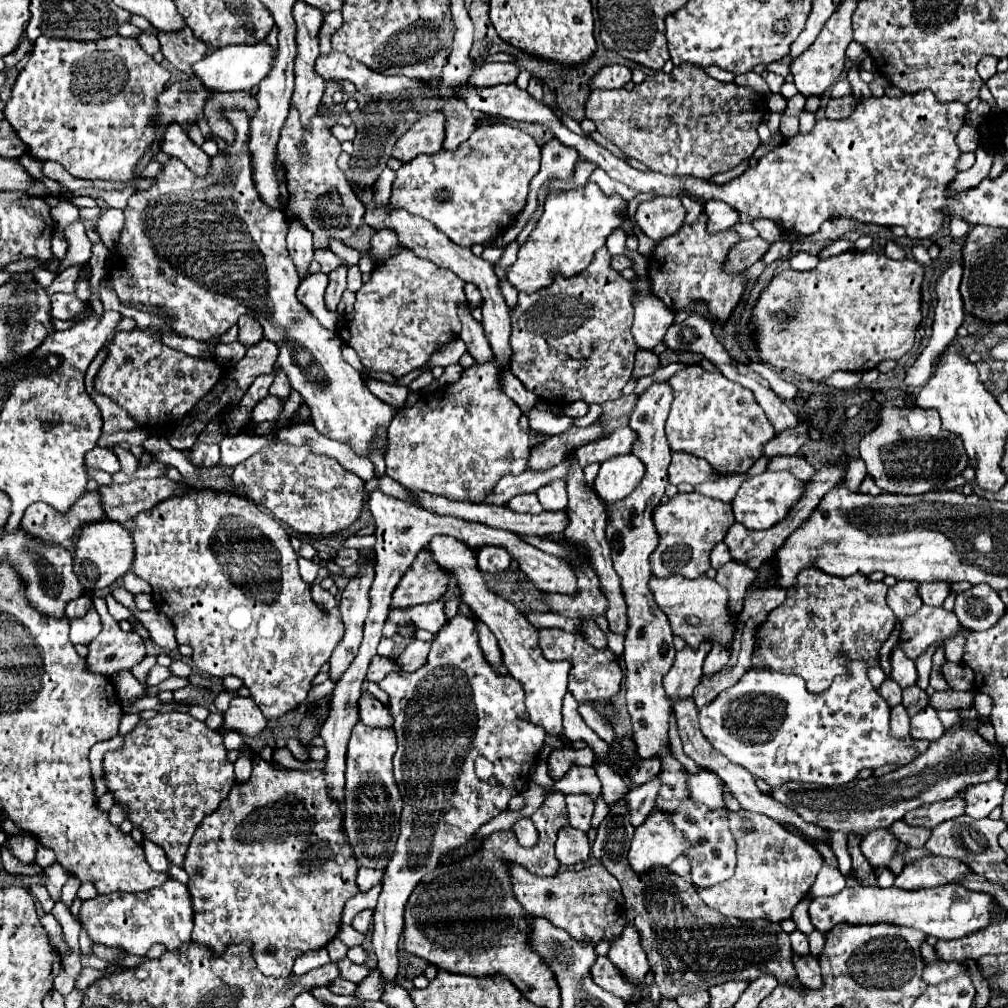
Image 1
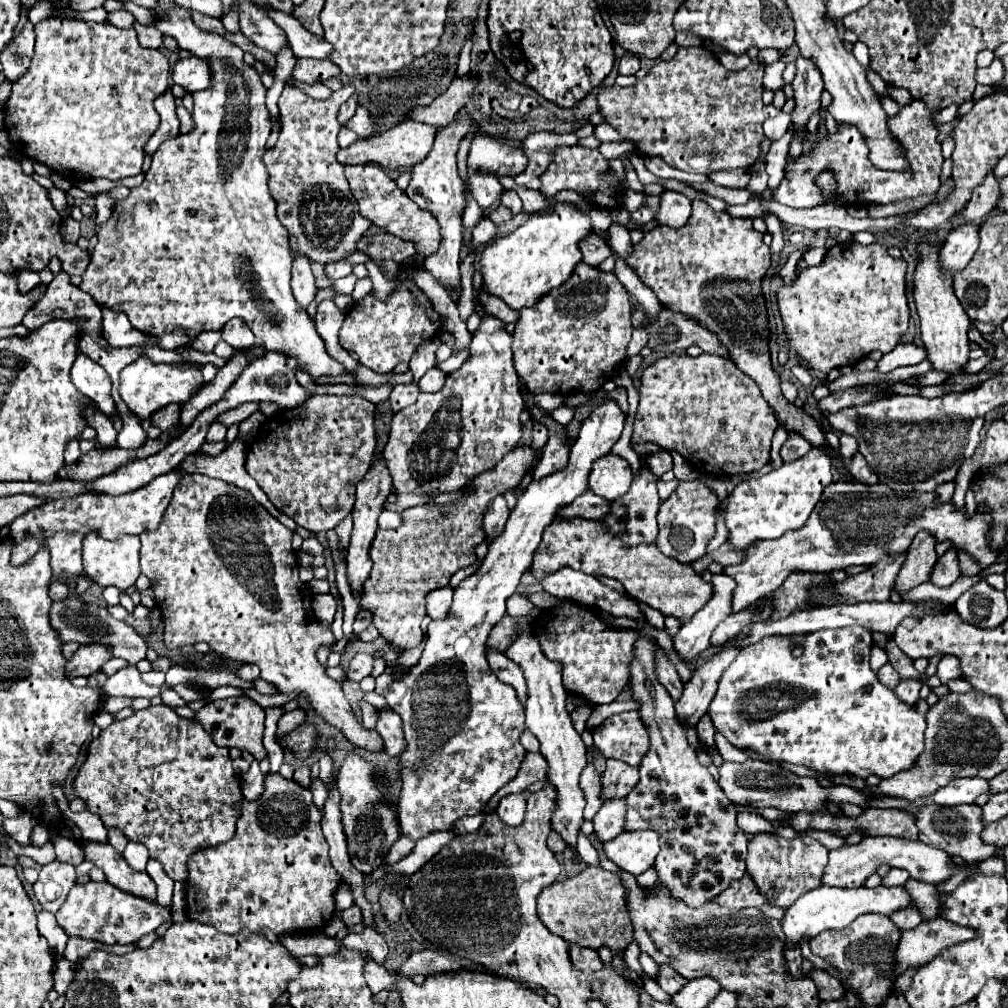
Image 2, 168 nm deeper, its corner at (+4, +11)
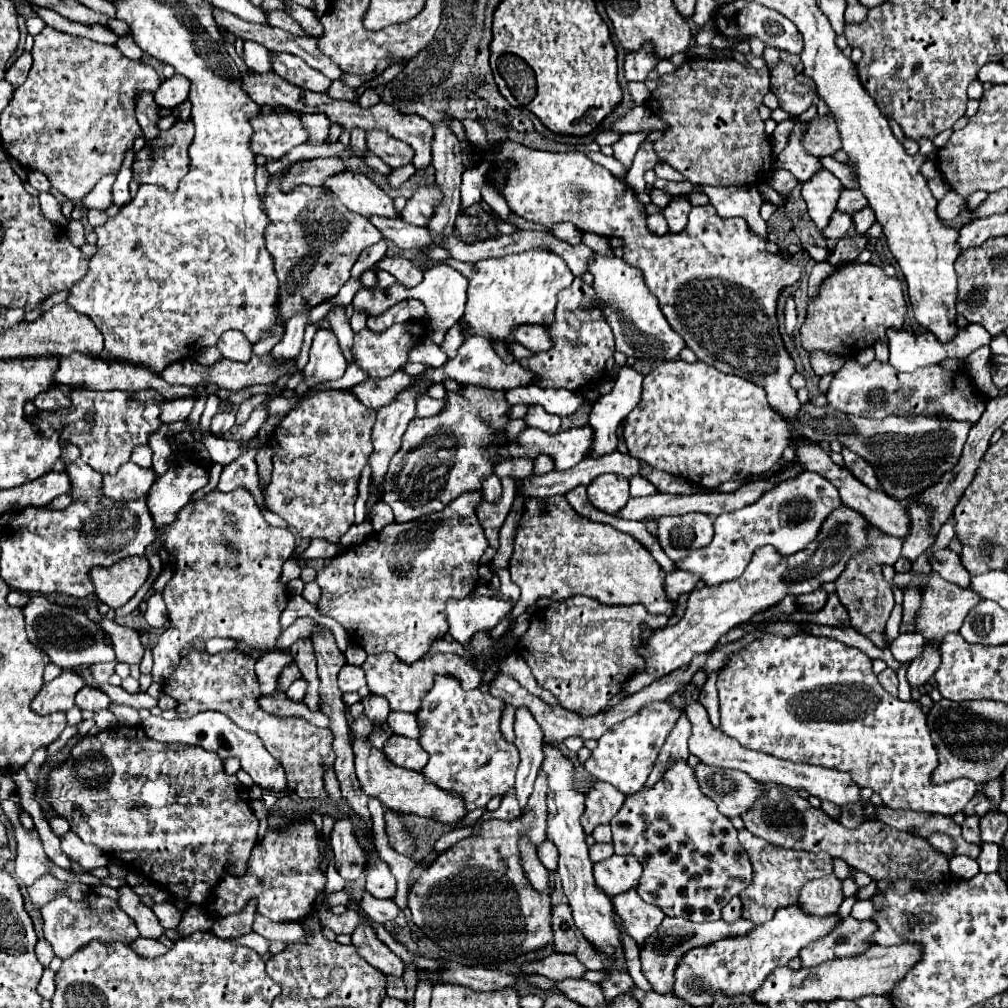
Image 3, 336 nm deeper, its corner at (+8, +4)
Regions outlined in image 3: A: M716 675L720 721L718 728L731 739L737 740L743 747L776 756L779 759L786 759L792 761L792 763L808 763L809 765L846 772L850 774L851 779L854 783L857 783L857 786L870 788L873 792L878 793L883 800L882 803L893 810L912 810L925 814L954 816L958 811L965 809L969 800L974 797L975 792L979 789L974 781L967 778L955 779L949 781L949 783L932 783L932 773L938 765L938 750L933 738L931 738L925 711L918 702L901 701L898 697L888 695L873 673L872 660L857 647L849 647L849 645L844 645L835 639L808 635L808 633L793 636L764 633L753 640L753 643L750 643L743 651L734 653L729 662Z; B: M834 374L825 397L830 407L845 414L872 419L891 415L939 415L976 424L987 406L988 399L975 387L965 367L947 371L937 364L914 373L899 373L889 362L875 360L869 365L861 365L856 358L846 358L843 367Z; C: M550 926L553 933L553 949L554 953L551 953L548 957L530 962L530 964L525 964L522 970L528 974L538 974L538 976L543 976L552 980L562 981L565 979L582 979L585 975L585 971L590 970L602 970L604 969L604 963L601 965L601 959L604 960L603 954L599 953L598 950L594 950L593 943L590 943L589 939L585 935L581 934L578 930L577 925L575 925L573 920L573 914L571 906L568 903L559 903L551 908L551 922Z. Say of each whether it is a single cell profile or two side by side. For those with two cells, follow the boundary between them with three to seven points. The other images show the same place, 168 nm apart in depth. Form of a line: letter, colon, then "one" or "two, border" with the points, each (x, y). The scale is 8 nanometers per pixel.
A: one
B: one
C: two, border (555, 952), (571, 953), (587, 969)

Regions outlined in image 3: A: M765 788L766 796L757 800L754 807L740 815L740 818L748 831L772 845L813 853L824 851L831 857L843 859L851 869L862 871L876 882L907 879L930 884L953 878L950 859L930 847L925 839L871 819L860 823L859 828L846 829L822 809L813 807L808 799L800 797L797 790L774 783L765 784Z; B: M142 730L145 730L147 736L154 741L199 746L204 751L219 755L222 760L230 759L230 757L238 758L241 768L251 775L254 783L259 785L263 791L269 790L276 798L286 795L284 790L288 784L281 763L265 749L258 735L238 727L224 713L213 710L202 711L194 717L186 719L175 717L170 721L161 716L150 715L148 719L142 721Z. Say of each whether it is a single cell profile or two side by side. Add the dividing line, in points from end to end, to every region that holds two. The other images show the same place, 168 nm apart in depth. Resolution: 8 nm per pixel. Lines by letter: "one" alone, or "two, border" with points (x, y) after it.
A: one
B: one

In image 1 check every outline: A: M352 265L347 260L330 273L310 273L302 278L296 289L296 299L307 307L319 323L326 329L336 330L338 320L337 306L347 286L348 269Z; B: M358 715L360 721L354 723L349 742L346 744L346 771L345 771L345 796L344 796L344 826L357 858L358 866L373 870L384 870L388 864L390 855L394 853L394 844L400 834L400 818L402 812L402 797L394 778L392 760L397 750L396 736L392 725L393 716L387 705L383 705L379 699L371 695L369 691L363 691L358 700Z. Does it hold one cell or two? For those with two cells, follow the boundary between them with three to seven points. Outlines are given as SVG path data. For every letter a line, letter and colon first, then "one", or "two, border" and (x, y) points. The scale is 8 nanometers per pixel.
A: two, border (327, 274), (323, 304), (330, 310), (335, 311)
B: two, border (360, 721), (368, 726), (391, 727)

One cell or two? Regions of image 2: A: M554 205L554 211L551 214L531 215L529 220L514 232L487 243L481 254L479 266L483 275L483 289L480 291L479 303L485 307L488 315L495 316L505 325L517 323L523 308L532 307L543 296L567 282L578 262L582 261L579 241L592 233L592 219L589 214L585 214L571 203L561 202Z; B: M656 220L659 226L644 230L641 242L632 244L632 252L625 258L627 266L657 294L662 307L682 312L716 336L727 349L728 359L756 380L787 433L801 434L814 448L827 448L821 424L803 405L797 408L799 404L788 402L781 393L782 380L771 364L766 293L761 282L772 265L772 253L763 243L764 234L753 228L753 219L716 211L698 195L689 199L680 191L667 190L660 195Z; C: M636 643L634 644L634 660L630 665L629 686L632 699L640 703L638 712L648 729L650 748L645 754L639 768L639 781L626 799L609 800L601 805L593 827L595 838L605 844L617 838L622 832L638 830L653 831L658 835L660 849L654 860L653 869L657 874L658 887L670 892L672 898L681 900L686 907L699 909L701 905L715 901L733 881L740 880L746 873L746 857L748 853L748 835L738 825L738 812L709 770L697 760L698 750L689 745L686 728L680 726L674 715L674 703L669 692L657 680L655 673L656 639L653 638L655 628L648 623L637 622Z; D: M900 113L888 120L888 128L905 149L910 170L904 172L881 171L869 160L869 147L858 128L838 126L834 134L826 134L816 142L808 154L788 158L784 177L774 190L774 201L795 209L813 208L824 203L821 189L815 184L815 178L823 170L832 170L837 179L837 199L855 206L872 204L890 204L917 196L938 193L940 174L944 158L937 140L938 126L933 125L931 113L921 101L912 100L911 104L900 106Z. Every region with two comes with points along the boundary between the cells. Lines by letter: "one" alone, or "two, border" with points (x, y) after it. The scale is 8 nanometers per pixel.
A: two, border (484, 288), (487, 294), (499, 298), (511, 308), (519, 311)
B: two, border (692, 199), (691, 213), (681, 227), (673, 228), (664, 224), (659, 225)
C: two, border (626, 799), (623, 817), (624, 830)
D: one

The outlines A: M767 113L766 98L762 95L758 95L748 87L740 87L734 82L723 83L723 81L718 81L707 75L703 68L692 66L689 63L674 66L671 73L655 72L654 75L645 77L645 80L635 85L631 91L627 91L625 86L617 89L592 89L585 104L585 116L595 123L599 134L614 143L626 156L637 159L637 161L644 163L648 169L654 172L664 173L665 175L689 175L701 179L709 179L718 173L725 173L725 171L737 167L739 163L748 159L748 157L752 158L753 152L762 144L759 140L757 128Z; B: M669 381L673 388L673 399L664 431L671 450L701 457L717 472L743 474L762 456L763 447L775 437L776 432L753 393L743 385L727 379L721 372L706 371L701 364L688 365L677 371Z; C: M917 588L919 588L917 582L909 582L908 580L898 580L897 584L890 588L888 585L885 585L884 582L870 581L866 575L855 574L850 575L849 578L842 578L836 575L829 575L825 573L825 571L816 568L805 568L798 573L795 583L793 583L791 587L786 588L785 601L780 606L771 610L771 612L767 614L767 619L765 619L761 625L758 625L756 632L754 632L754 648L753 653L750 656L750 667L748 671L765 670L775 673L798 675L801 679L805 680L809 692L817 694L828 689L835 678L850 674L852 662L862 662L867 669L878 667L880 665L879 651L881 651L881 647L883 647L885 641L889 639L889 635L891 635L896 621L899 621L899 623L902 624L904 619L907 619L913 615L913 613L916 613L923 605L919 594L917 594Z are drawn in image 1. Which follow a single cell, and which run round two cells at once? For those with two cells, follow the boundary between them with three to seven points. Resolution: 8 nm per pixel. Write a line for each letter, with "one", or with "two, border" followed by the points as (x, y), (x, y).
A: one
B: one
C: two, border (889, 587), (885, 602), (896, 620)

